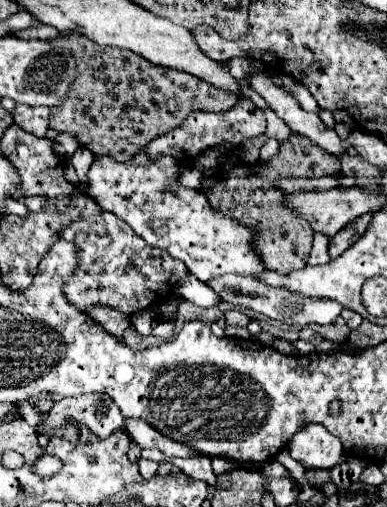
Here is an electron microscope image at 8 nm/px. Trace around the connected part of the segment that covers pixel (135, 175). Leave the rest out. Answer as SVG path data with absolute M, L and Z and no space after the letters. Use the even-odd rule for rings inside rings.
M144 149L136 151L134 157L124 163L110 155L94 155L94 163L88 171L88 197L130 225L150 247L168 251L174 259L182 261L188 271L202 281L226 273L260 273L264 265L256 253L252 253L252 229L236 225L230 217L212 211L204 193L182 187L178 169L180 163L174 157L160 155L150 159Z

